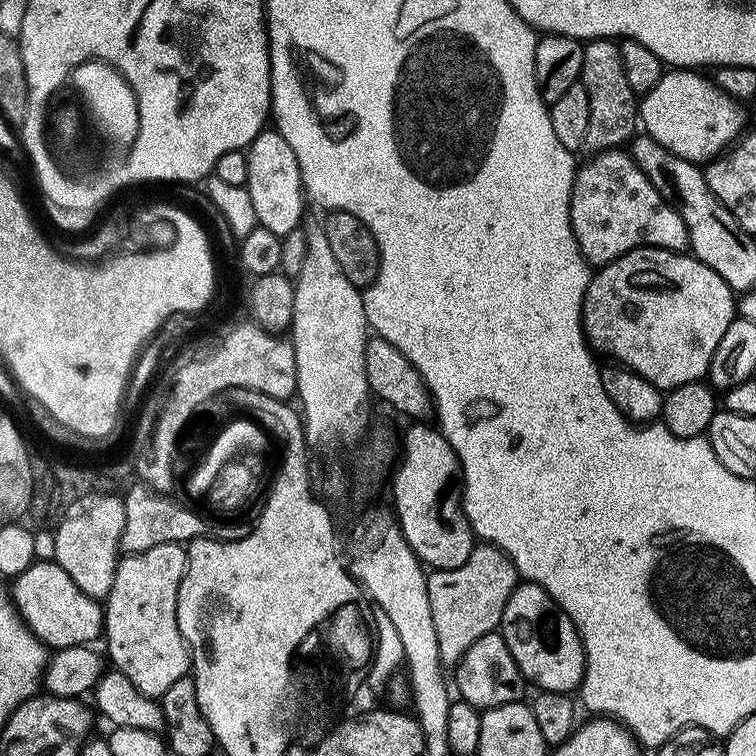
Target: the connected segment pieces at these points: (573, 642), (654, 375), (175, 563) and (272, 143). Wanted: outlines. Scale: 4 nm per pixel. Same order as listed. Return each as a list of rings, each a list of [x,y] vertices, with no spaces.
[[[531,582],[517,583],[500,619],[502,633],[514,662],[529,685],[546,692],[575,693],[584,680],[584,647],[574,622],[542,587]]]
[[[636,248],[632,252],[627,252],[625,256],[619,256],[614,262],[603,265],[599,269],[600,272],[591,277],[588,282],[588,289],[584,295],[584,302],[580,306],[580,327],[584,332],[584,339],[587,341],[589,349],[593,353],[605,352],[617,365],[621,365],[636,375],[640,375],[650,382],[654,387],[661,390],[671,390],[678,386],[686,386],[703,381],[708,374],[708,367],[714,358],[714,350],[718,350],[718,342],[722,342],[722,334],[726,334],[726,326],[730,326],[730,322],[737,315],[738,304],[732,297],[734,292],[728,287],[719,274],[715,273],[710,266],[706,266],[703,262],[698,261],[691,254],[684,252],[674,252],[670,248]]]
[[[183,543],[150,546],[150,550],[125,555],[116,565],[114,582],[103,605],[108,636],[106,656],[111,667],[121,672],[139,692],[153,698],[162,698],[178,678],[189,675],[192,666],[192,654],[182,638],[182,630],[178,630],[176,617],[178,586],[187,569],[188,554]]]
[[[265,130],[253,138],[246,149],[248,157],[247,189],[254,204],[254,214],[259,227],[270,230],[275,236],[283,238],[290,230],[301,227],[305,215],[306,196],[300,183],[300,167],[294,158],[294,150],[275,130]]]

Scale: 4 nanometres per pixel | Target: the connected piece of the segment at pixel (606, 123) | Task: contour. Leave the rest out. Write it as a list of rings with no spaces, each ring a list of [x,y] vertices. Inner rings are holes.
[[[615,39],[590,40],[584,44],[579,83],[586,90],[586,98],[590,98],[590,126],[585,145],[592,150],[616,150],[632,140],[638,128],[638,96],[632,93],[634,84],[626,76],[620,44]]]

